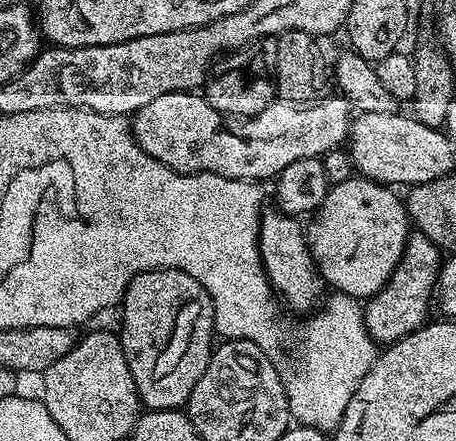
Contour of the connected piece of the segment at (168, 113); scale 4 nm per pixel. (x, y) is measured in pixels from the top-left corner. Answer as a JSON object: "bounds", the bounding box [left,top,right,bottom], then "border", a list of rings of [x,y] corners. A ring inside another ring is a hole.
{"bounds":[130,91,353,181],"border":[[[174,91],[139,108],[130,120],[131,133],[149,157],[182,175],[213,173],[230,179],[271,181],[293,161],[317,159],[346,144],[353,108],[342,95],[329,95],[306,105],[273,101],[261,113],[240,117],[213,109],[195,91]]]}

